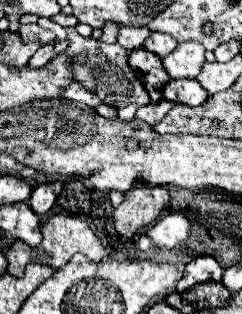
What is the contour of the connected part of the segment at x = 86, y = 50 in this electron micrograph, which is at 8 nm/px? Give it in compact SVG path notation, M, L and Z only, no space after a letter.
M69 28L69 40L71 40L71 44L65 48L65 52L71 52L71 56L77 54L83 60L83 64L79 64L79 68L75 68L75 80L83 82L89 90L97 92L105 104L123 108L131 102L135 102L139 106L145 106L151 102L145 86L139 82L135 72L127 66L129 52L125 48L121 48L117 44L99 44L99 40L93 40L93 38L83 38L73 28Z

